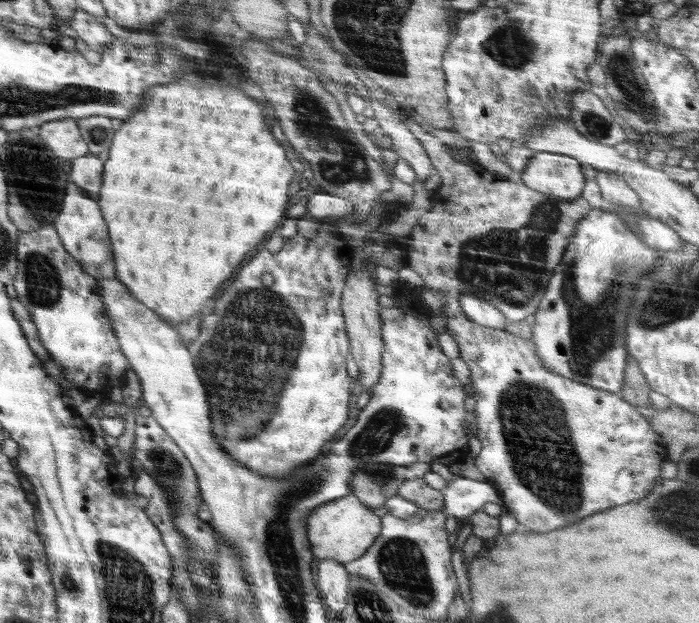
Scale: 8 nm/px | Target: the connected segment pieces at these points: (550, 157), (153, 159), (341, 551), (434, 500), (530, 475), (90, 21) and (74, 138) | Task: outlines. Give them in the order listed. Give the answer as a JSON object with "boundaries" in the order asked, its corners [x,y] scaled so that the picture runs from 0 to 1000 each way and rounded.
{"boundaries":[[[[791,244],[764,246],[742,281],[755,302],[814,323],[831,315],[838,289],[828,257]]],[[[249,132],[240,138],[215,136],[212,146],[206,146],[206,165],[200,169],[200,183],[195,180],[192,186],[176,194],[172,207],[165,209],[157,254],[149,263],[149,292],[146,292],[139,319],[152,364],[155,364],[155,380],[160,387],[165,448],[169,448],[202,488],[220,499],[232,514],[246,517],[247,523],[269,515],[275,507],[286,502],[292,483],[308,478],[306,472],[313,465],[315,456],[329,448],[335,430],[340,430],[338,424],[349,421],[355,408],[362,408],[361,398],[369,388],[379,388],[409,348],[413,299],[423,273],[419,249],[411,233],[389,218],[389,209],[381,199],[379,178],[373,165],[361,161],[343,141],[335,141],[332,135],[300,138],[292,132],[292,135],[278,138],[272,132]]],[[[506,791],[461,809],[438,831],[439,864],[449,892],[478,897],[491,907],[515,896],[538,868],[545,848],[545,830],[539,828],[531,814],[516,807]]],[[[597,764],[578,772],[569,783],[569,795],[588,803],[604,817],[629,820],[635,812],[634,788],[612,780],[605,767]]],[[[641,470],[637,475],[638,485],[632,488],[632,494],[635,494],[632,506],[641,510],[638,533],[647,538],[652,552],[655,552],[655,565],[658,565],[661,581],[667,581],[670,591],[672,591],[672,615],[668,626],[681,642],[681,650],[671,673],[681,677],[681,697],[678,700],[687,706],[690,719],[687,729],[678,737],[678,745],[695,770],[708,782],[718,799],[718,814],[732,822],[744,844],[764,848],[764,854],[787,854],[790,848],[793,851],[807,848],[807,844],[821,841],[821,838],[827,838],[827,835],[840,828],[921,799],[933,787],[933,782],[946,770],[946,745],[947,740],[954,737],[953,711],[946,698],[933,690],[927,674],[913,661],[913,653],[894,645],[884,631],[860,628],[858,623],[833,616],[830,612],[818,612],[813,605],[784,592],[775,583],[775,576],[767,570],[764,547],[755,543],[744,543],[744,539],[737,539],[718,528],[697,526],[682,520],[664,506],[664,499],[658,493],[658,475],[648,475]]],[[[114,13],[104,21],[99,40],[109,50],[112,61],[120,64],[120,71],[134,83],[146,87],[155,77],[155,71],[163,67],[165,58],[160,58],[140,32],[134,32],[134,24]]],[[[109,191],[74,193],[52,209],[57,209],[57,218],[72,234],[74,247],[80,247],[83,254],[94,254],[97,262],[127,246],[126,233],[109,202]]]]}

